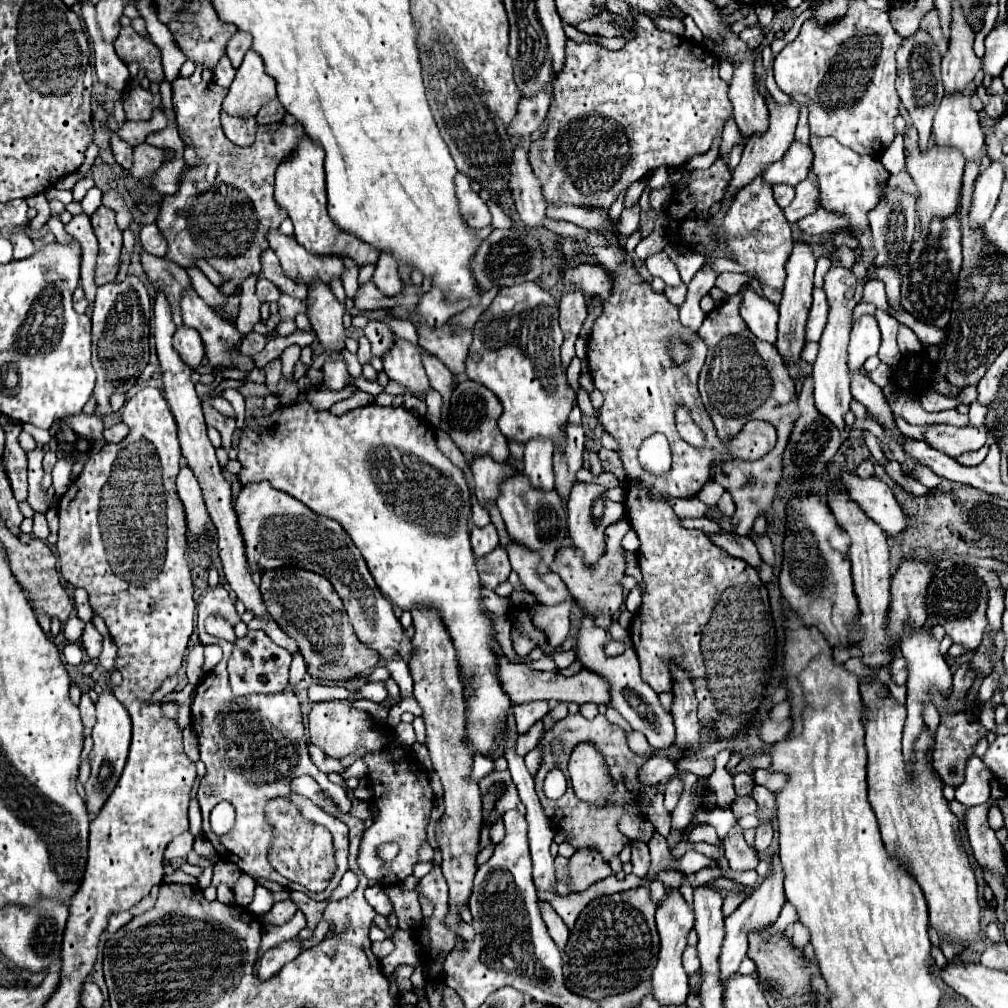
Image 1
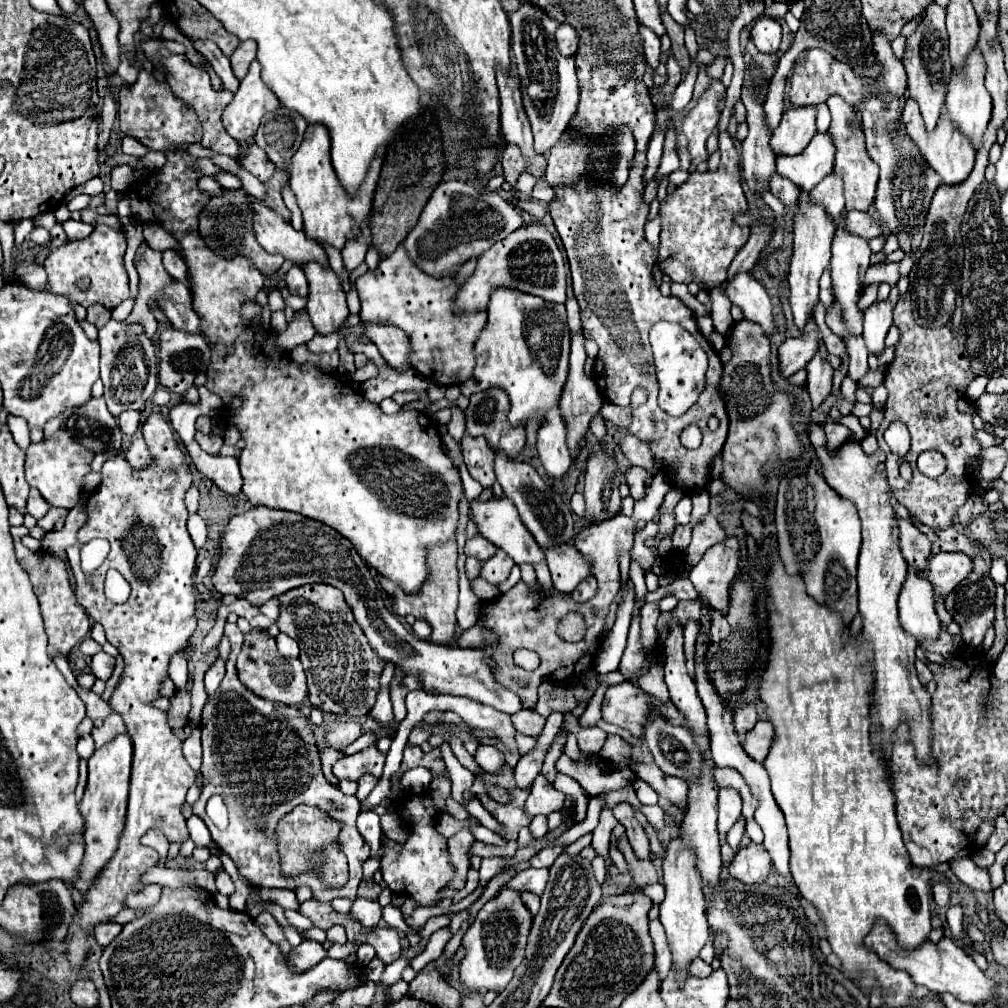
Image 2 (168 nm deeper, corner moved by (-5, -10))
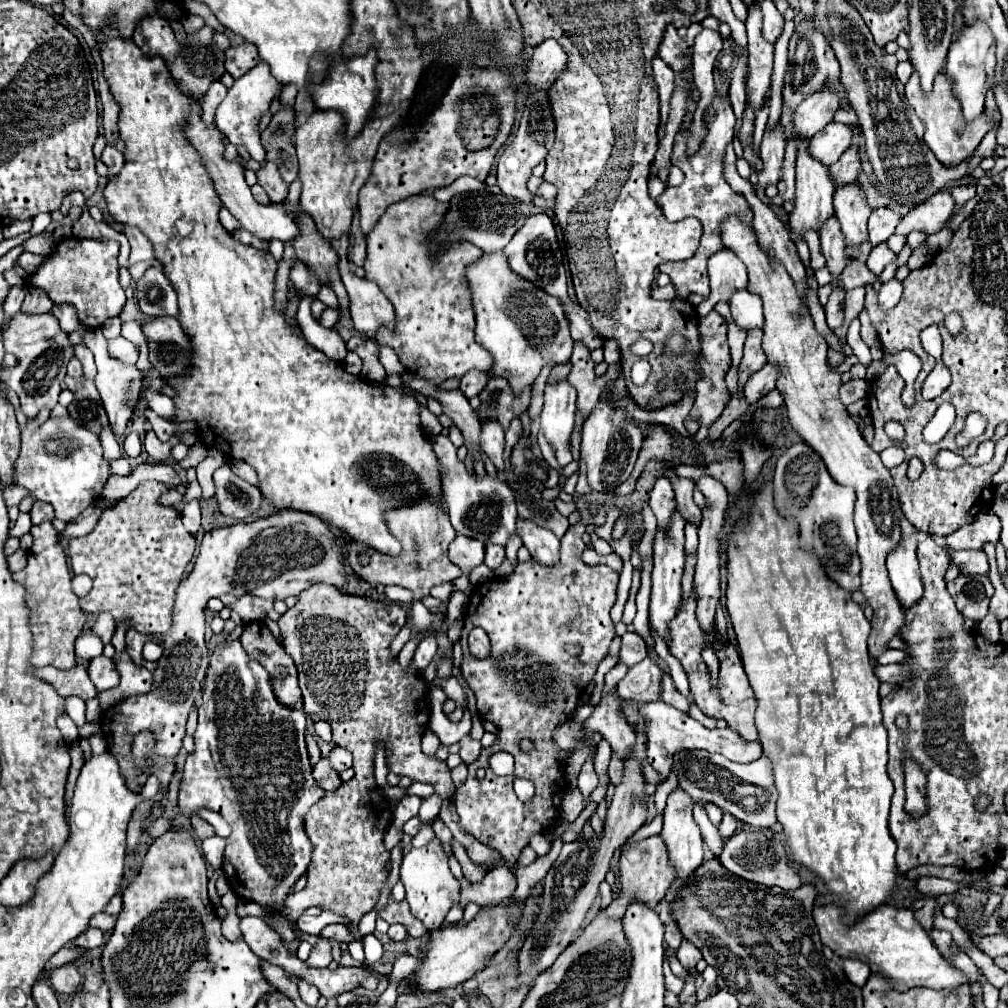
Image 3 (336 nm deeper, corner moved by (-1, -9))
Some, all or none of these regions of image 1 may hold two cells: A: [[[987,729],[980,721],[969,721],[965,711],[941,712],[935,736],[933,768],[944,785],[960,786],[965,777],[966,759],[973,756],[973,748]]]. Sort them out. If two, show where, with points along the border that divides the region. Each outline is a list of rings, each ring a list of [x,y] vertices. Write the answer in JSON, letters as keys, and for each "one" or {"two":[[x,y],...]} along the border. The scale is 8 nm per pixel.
{"A":"one"}

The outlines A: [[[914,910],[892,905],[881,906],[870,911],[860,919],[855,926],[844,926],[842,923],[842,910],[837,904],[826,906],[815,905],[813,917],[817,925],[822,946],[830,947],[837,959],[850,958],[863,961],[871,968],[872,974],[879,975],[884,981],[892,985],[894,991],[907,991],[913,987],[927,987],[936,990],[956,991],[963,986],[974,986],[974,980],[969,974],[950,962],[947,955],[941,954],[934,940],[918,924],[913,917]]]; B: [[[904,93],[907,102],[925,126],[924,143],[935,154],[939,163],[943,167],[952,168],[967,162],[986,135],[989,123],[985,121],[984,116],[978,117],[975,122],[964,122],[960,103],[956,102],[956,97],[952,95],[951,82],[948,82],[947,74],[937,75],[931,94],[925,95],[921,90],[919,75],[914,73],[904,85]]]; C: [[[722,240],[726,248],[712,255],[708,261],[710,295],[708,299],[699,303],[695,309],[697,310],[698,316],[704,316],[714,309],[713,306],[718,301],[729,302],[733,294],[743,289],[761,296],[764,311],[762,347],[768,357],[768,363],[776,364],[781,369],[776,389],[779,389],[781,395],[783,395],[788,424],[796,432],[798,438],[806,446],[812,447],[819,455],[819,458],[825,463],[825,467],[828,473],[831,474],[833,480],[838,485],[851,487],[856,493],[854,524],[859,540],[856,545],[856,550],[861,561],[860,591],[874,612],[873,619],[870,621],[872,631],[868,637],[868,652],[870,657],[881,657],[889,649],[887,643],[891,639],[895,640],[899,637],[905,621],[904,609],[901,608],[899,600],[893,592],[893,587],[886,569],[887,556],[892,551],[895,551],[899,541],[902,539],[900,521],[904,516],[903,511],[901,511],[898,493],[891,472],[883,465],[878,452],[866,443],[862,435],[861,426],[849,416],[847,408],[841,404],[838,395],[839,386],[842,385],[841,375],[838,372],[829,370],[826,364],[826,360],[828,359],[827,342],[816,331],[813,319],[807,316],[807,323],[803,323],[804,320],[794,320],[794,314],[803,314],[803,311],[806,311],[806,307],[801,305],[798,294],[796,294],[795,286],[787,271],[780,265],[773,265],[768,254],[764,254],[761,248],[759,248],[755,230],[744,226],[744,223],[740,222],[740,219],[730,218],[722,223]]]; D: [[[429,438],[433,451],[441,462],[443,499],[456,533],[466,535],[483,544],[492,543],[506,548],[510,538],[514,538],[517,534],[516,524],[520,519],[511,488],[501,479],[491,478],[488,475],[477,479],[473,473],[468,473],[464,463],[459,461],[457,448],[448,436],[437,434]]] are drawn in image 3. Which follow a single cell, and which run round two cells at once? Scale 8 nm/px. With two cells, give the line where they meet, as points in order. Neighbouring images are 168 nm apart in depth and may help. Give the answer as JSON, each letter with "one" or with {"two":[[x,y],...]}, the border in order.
{"A":"one","B":"one","C":{"two":[[726,248],[745,265],[748,289]]},"D":"one"}

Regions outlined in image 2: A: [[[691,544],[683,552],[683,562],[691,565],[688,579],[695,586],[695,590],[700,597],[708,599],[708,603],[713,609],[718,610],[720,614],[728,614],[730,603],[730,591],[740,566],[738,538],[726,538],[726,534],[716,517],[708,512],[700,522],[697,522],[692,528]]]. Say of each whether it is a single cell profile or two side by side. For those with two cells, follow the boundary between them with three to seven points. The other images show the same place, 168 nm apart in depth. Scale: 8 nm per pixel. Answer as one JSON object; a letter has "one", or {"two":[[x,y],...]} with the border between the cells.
{"A":{"two":[[727,539],[711,545],[692,567]]}}

